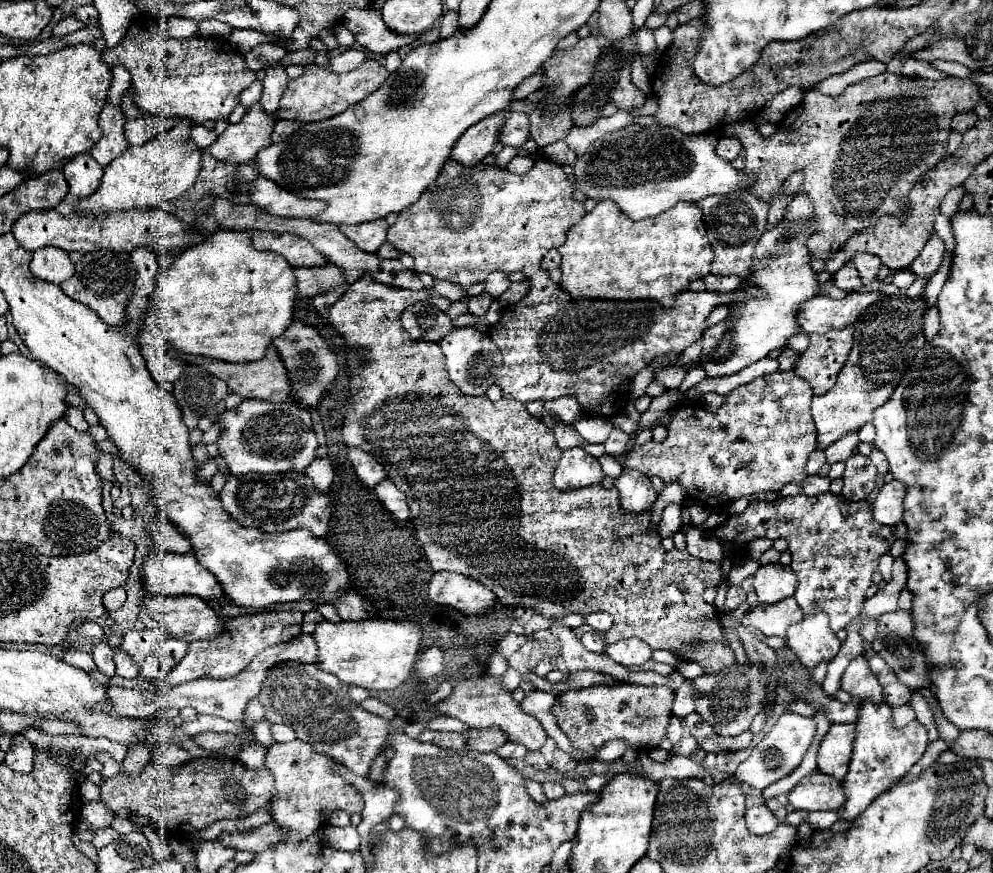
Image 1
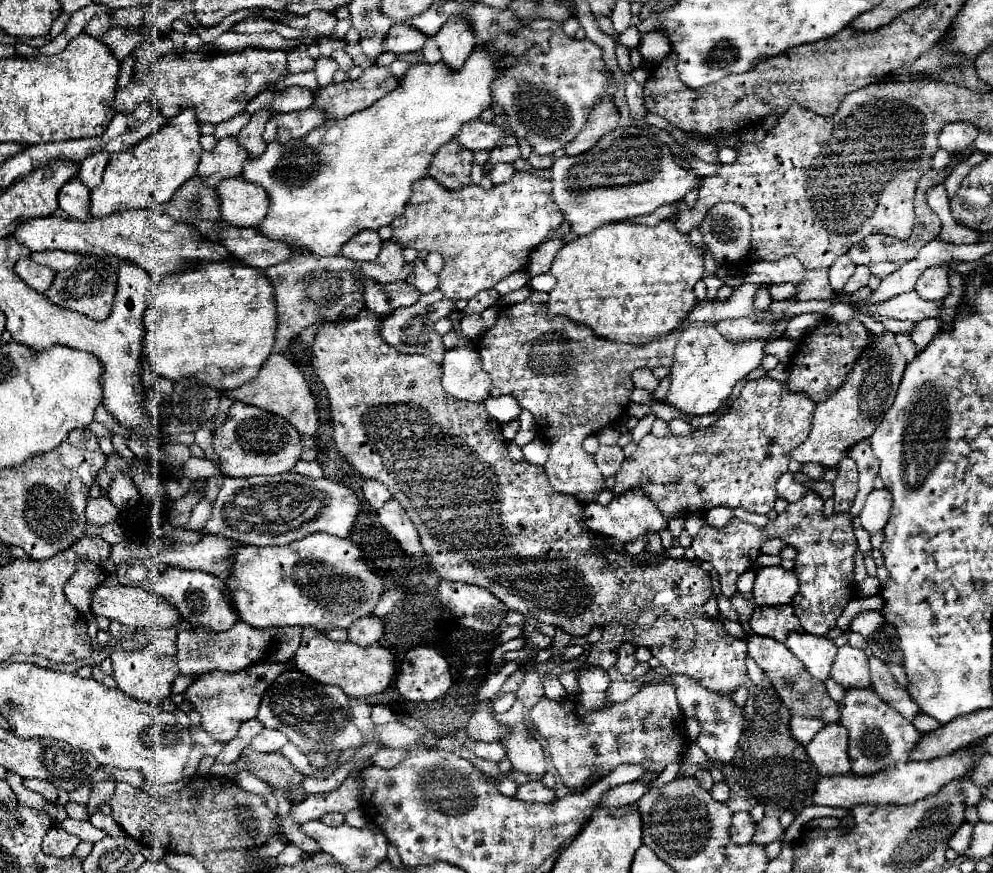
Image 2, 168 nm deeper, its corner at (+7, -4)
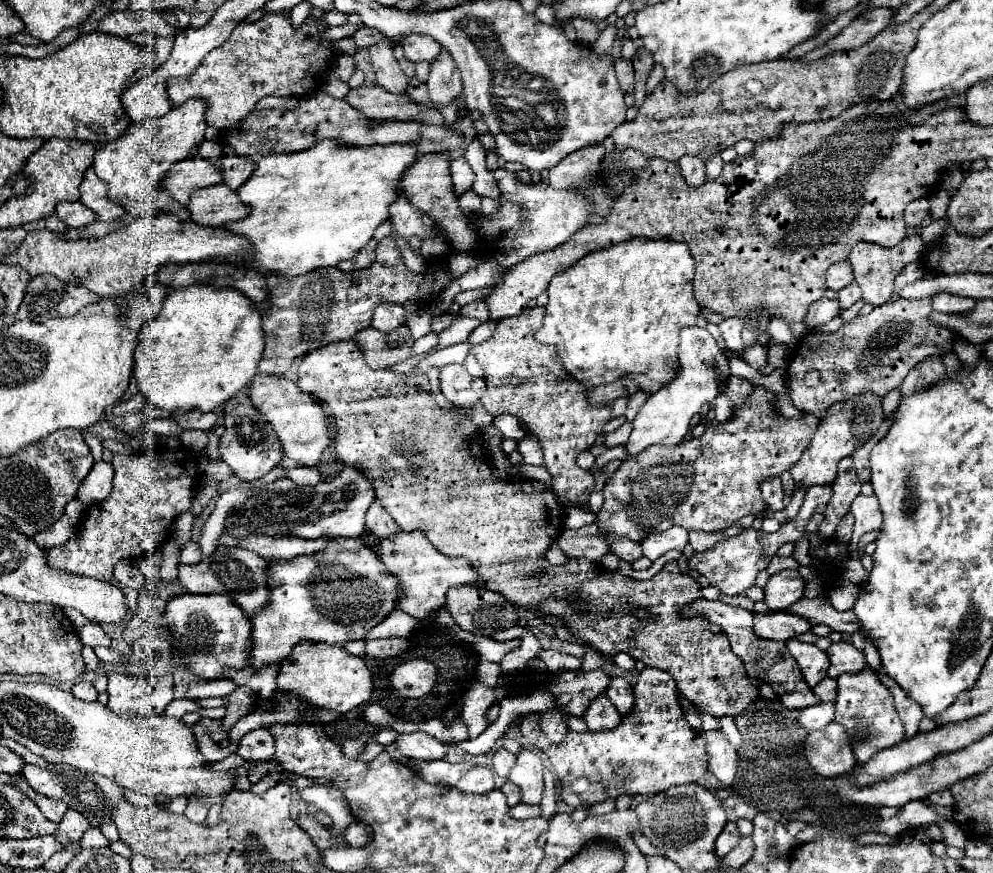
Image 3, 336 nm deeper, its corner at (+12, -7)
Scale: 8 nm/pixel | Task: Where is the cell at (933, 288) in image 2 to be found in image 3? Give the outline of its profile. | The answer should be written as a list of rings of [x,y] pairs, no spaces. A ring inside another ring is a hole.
[[[936,293],[930,297],[930,303],[934,311],[942,311],[942,313],[966,313],[976,305],[974,299],[956,297],[950,293]]]

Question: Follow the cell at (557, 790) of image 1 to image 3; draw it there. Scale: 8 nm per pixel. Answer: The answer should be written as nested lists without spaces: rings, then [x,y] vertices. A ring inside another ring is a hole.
[[[506,781],[506,783],[500,787],[500,791],[506,795],[506,801],[508,801],[510,807],[514,807],[514,805],[518,805],[518,803],[522,801],[520,789],[518,789],[514,783],[510,783],[510,781]]]

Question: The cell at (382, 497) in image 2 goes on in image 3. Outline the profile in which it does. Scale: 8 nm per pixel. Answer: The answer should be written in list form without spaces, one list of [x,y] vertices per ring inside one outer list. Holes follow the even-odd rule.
[[[374,499],[374,503],[370,505],[370,509],[366,513],[366,529],[372,531],[380,539],[384,539],[384,537],[394,535],[394,533],[400,531],[400,527],[390,517],[390,513],[386,511],[386,507],[382,505],[380,499]]]

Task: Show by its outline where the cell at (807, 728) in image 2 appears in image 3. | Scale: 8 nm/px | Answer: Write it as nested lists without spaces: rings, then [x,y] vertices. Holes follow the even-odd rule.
[[[818,703],[818,705],[806,707],[798,719],[798,723],[806,731],[820,731],[832,721],[834,721],[834,703]]]

